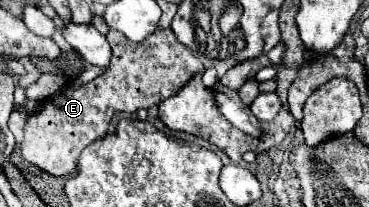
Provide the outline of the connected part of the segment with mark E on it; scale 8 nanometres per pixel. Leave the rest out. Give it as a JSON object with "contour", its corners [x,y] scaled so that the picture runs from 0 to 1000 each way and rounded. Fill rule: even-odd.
{"contour":[[[431,130],[382,208],[360,208],[322,150],[301,140],[290,159],[290,198],[301,198],[295,217],[306,227],[306,275],[301,324],[285,362],[214,420],[176,401],[176,420],[165,420],[154,459],[111,498],[111,527],[100,546],[73,565],[62,623],[68,662],[57,691],[62,768],[144,855],[176,855],[206,821],[209,758],[220,749],[220,729],[241,691],[285,662],[306,546],[366,546],[377,527],[431,507],[458,459],[474,459],[528,353],[556,343],[556,324],[545,324],[545,295],[474,188],[469,140]],[[360,217],[371,217],[371,304],[360,295]]]}

